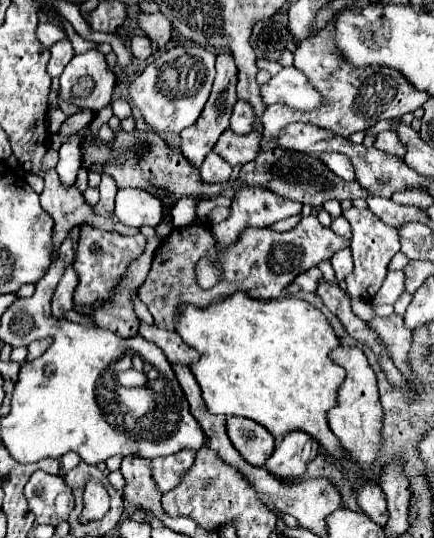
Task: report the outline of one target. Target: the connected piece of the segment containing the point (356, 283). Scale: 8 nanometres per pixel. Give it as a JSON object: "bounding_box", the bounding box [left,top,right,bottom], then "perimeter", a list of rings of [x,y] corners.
{"bounding_box":[343,208,401,300],"perimeter":[[[349,208],[343,212],[343,216],[349,220],[351,224],[351,230],[353,230],[353,238],[351,238],[351,254],[353,254],[353,262],[355,262],[355,268],[353,272],[345,278],[347,282],[347,290],[351,296],[357,296],[357,298],[363,298],[363,300],[369,300],[373,298],[379,288],[381,288],[381,282],[387,274],[387,264],[391,262],[391,258],[399,252],[401,244],[399,244],[399,238],[397,238],[397,230],[383,224],[371,210],[357,210],[357,208]]]}

